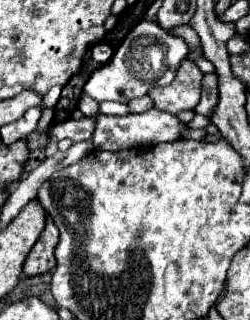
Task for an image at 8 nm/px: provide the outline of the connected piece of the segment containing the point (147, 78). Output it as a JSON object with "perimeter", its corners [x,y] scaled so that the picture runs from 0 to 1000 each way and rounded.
{"perimeter":[[[576,63],[576,69],[544,75],[496,113],[488,138],[456,156],[448,181],[360,231],[336,281],[384,319],[456,313],[456,319],[504,325],[528,306],[584,300],[584,281],[600,281],[600,269],[664,269],[696,244],[696,231],[704,231],[720,194],[744,181],[744,169],[752,169],[752,144],[720,113],[672,106],[624,69]]]}

